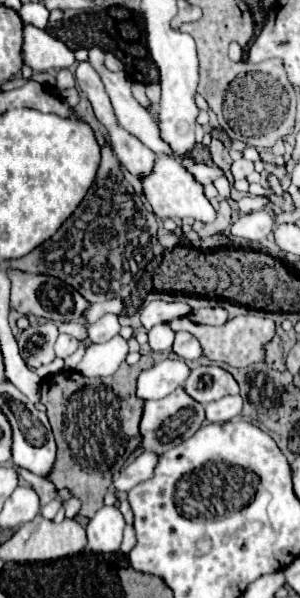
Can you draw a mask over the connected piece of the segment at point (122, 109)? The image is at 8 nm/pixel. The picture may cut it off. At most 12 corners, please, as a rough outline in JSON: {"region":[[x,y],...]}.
{"region":[[88,49],[118,123],[156,153],[170,153],[152,115],[132,97],[130,81]]}

